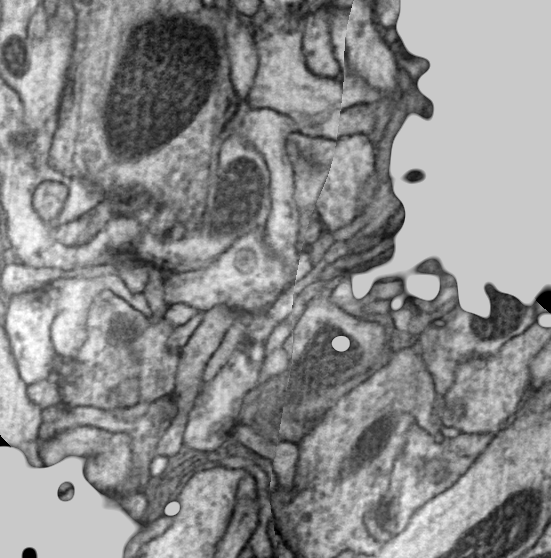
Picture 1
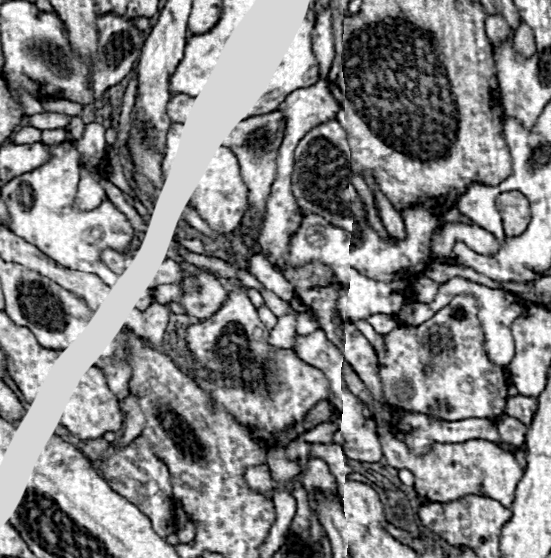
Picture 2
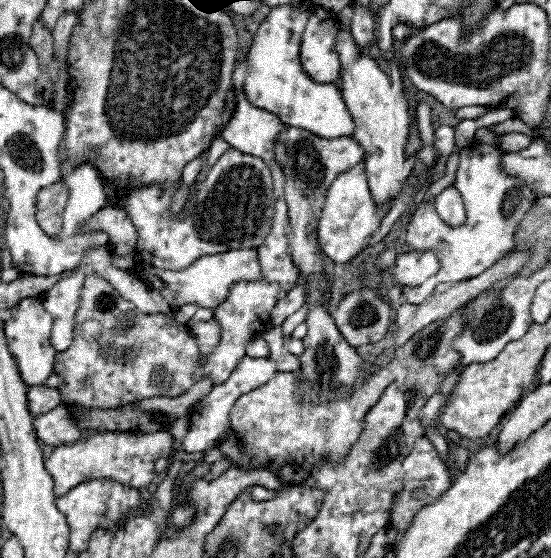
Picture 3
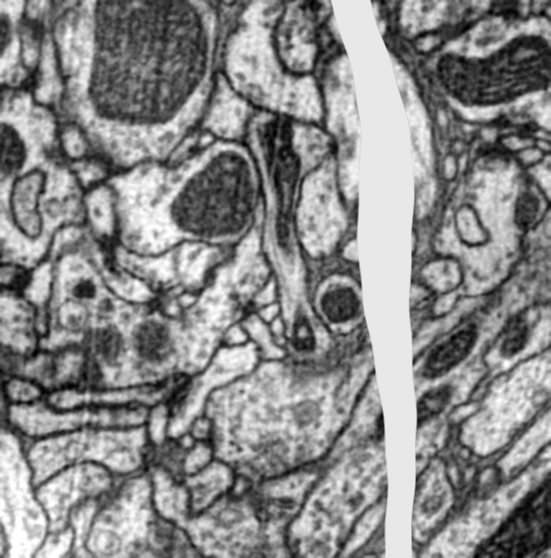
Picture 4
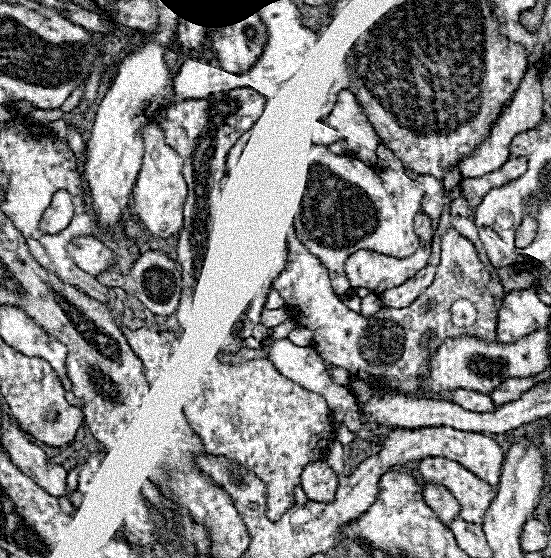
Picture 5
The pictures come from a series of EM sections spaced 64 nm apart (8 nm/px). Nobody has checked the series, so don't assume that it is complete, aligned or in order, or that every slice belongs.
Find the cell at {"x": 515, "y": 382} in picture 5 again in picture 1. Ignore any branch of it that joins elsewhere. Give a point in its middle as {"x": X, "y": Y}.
{"x": 46, "y": 394}

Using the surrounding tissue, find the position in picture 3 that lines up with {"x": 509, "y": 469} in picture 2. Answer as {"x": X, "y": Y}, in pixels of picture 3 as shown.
{"x": 58, "y": 458}

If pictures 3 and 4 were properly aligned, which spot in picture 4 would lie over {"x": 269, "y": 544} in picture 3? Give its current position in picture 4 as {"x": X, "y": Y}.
{"x": 254, "y": 531}

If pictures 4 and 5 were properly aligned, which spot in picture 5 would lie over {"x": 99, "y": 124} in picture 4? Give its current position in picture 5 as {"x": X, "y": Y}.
{"x": 471, "y": 141}

